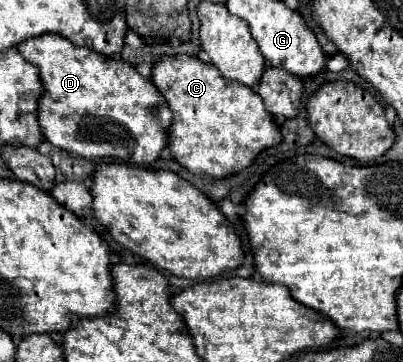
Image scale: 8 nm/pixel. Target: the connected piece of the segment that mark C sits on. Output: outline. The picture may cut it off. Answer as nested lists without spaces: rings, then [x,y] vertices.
[[[187,55],[165,57],[153,67],[153,83],[179,117],[169,131],[169,151],[195,175],[231,177],[247,169],[263,149],[283,141],[273,115],[263,107],[263,99],[251,87],[225,79],[211,63]]]

